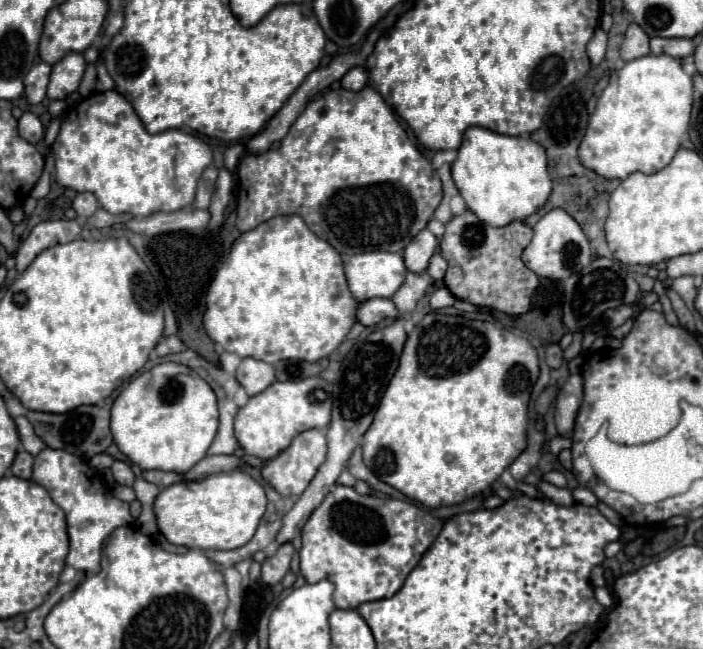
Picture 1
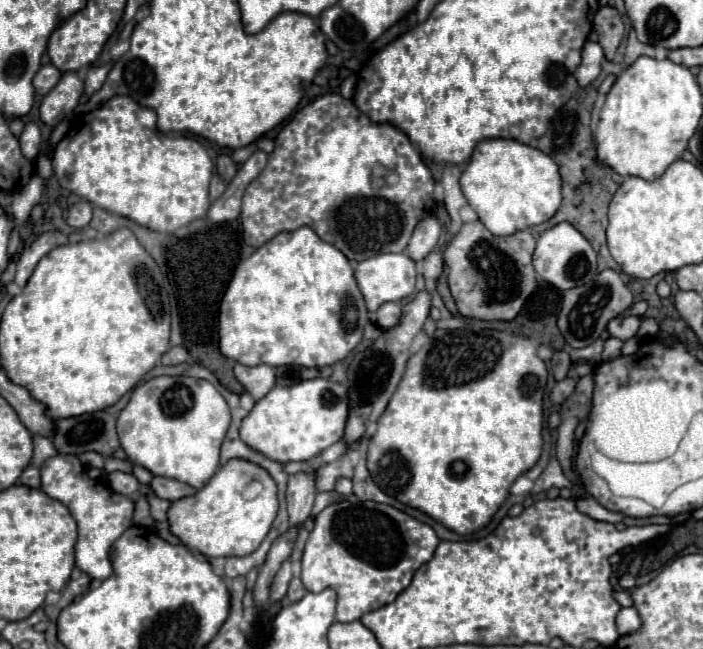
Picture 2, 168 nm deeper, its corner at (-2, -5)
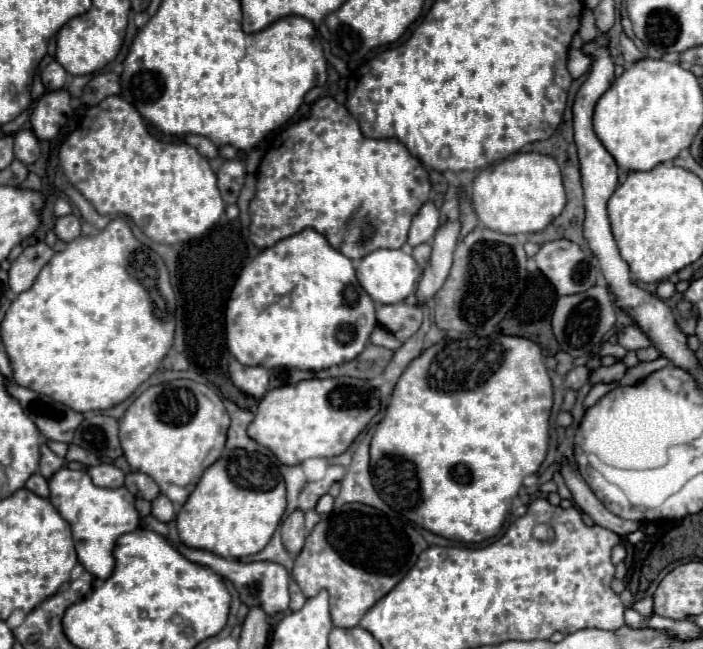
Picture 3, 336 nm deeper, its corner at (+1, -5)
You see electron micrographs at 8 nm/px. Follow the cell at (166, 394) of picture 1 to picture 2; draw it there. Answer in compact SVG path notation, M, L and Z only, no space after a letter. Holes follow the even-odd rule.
M153 377L133 389L127 407L117 417L117 435L127 457L149 469L153 475L179 479L193 487L203 487L219 467L219 447L229 427L229 407L221 393L205 379L193 377Z

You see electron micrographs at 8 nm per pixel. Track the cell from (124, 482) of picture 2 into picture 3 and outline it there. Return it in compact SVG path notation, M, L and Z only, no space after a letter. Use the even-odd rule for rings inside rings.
M108 463L88 467L88 475L92 477L94 485L98 485L98 487L114 489L114 487L122 487L122 481L124 481L124 473L118 467L108 465Z

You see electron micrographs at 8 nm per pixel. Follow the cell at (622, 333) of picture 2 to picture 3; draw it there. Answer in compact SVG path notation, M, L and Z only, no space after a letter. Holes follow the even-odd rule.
M630 325L618 333L618 343L628 351L638 351L644 347L650 347L650 339L644 335L644 331L638 325Z

